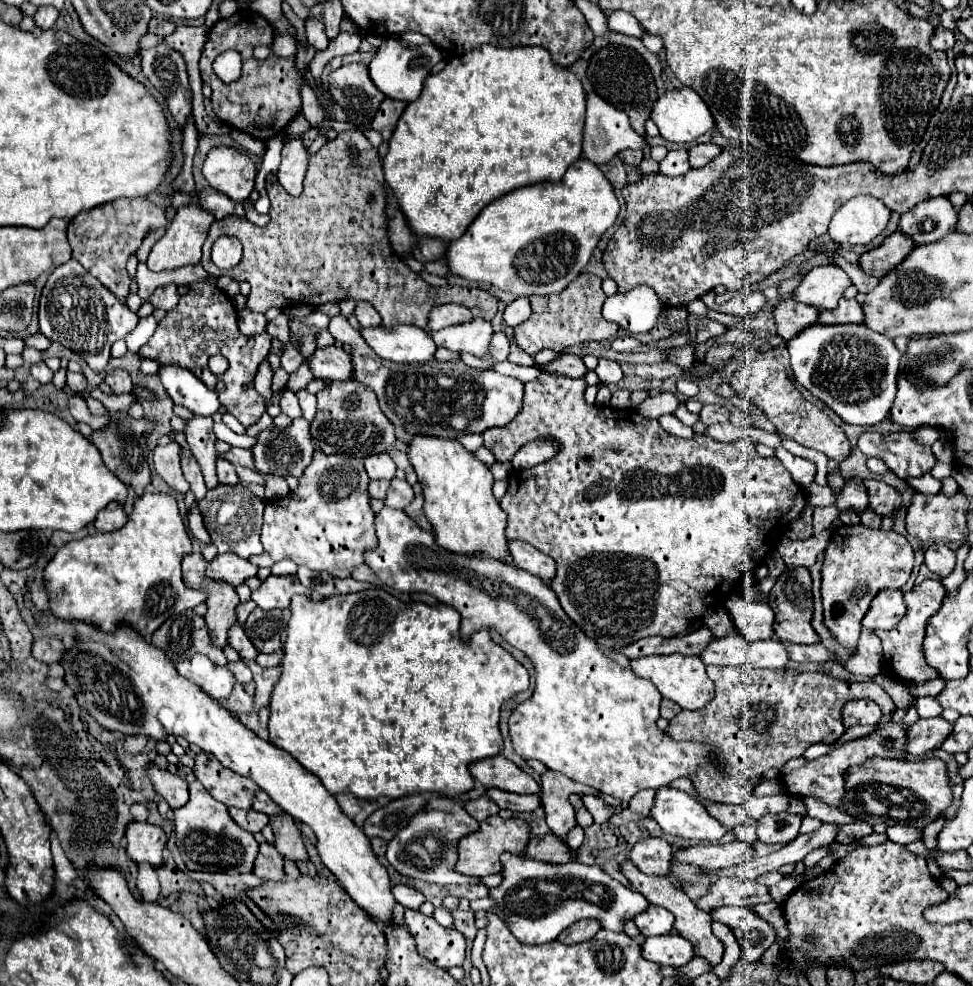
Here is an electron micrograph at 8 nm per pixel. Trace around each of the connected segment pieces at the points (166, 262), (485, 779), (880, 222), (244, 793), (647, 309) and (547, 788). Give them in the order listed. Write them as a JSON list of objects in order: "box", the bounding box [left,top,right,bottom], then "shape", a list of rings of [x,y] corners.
[{"box":[147,203,215,271],"shape":[[[195,203],[179,207],[177,215],[173,217],[173,223],[167,229],[167,233],[153,245],[153,249],[149,253],[149,259],[147,259],[149,269],[151,271],[165,271],[165,269],[177,269],[177,267],[183,267],[183,265],[199,263],[201,261],[201,247],[207,239],[209,225],[213,221],[215,221],[215,217]]]},{"box":[469,755,539,793],"shape":[[[503,755],[481,759],[469,765],[471,775],[485,787],[497,787],[509,793],[539,793],[539,785],[531,775],[521,771],[513,761]]]},{"box":[829,195,891,245],"shape":[[[859,195],[837,209],[829,225],[829,235],[837,243],[865,245],[885,229],[889,215],[891,211],[881,199]]]},{"box":[195,753,257,809],"shape":[[[197,753],[195,757],[195,777],[203,783],[203,787],[227,807],[249,809],[253,803],[253,793],[257,793],[257,785],[247,777],[223,767],[211,753]]]},{"box":[603,285,665,333],"shape":[[[637,285],[631,291],[607,297],[603,317],[629,333],[647,333],[657,325],[663,309],[665,307],[661,305],[657,293],[649,285]]]},{"box":[541,769,598,839],"shape":[[[547,769],[541,775],[541,801],[547,815],[547,825],[559,839],[565,839],[575,827],[575,809],[569,803],[571,793],[596,795],[598,791],[571,781],[567,775],[553,769]]]}]

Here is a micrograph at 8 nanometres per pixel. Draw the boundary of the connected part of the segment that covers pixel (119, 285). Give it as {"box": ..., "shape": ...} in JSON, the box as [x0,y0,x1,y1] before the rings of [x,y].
{"box":[69,199,167,299],"shape":[[[115,199],[81,211],[69,223],[69,245],[73,249],[73,259],[77,259],[93,277],[97,277],[109,291],[119,299],[129,295],[129,275],[125,269],[127,257],[135,253],[151,229],[165,227],[167,219],[161,207],[153,205],[149,199]]]}

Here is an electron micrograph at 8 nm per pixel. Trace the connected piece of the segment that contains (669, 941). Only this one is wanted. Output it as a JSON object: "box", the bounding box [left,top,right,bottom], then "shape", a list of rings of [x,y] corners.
{"box":[643,933,695,967],"shape":[[[669,933],[659,937],[647,937],[643,943],[643,957],[659,965],[681,967],[695,957],[695,951],[685,937],[681,937],[679,933]]]}

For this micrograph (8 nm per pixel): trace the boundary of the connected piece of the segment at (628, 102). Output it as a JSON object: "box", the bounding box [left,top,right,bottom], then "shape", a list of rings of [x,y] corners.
{"box":[583,31,657,137],"shape":[[[609,31],[607,35],[619,35],[619,37],[615,37],[619,41],[599,43],[599,39],[603,39],[603,37],[597,37],[589,45],[589,47],[597,47],[597,49],[593,53],[583,53],[583,59],[587,61],[587,77],[593,85],[593,91],[601,99],[611,103],[613,107],[625,111],[631,119],[633,129],[639,135],[645,137],[645,121],[649,119],[653,103],[657,101],[657,87],[655,87],[655,81],[653,81],[653,73],[651,73],[649,65],[641,59],[641,53],[647,47],[643,45],[643,41],[639,37],[621,35],[621,33],[615,33],[615,31]]]}

